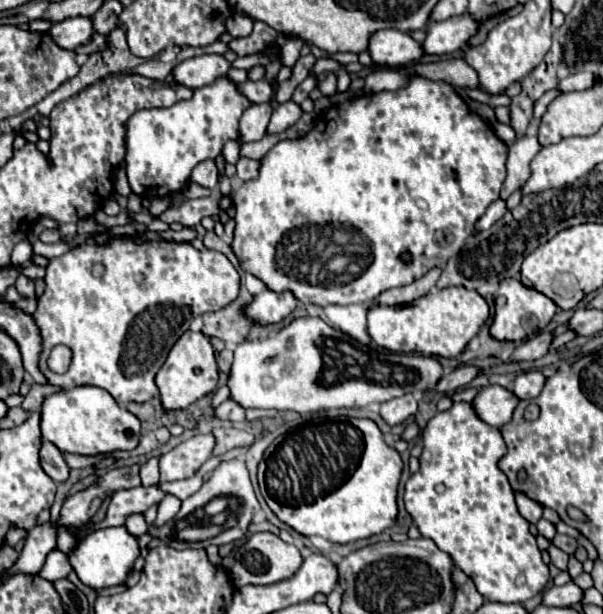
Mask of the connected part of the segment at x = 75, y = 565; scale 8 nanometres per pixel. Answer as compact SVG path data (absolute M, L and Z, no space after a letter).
M104 527L98 531L88 533L84 539L76 543L76 549L68 555L72 569L76 571L78 579L92 587L92 589L106 589L106 587L116 587L126 583L130 571L134 569L134 561L140 557L140 547L138 547L138 537L128 533L128 529L122 527Z

